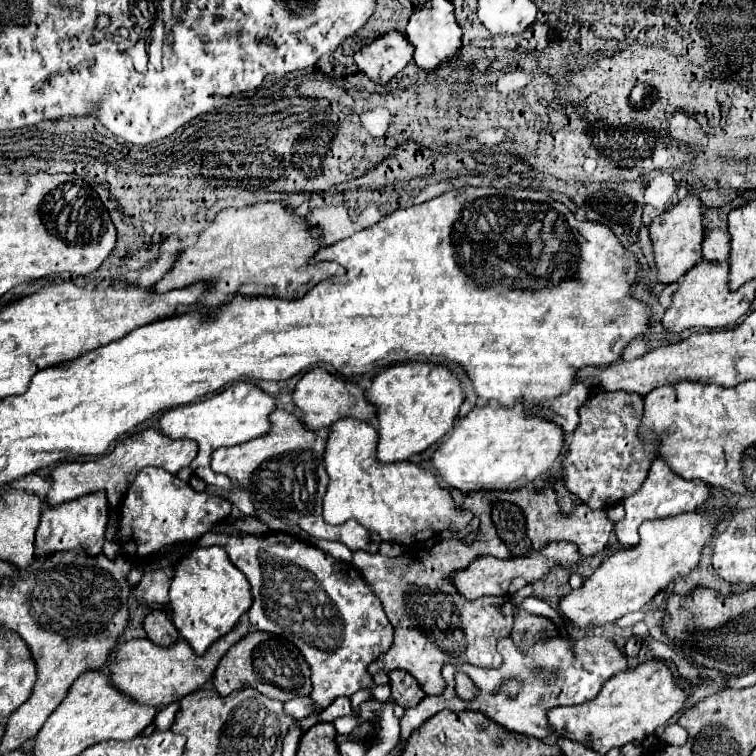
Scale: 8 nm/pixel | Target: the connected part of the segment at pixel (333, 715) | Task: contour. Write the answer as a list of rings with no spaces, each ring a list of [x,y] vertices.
[[[341,696],[337,698],[323,713],[327,722],[333,722],[336,718],[351,715],[351,700],[349,697]]]

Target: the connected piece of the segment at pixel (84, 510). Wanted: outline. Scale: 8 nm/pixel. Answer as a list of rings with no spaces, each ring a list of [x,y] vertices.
[[[91,492],[73,502],[59,506],[47,506],[41,514],[41,524],[37,528],[35,548],[43,554],[67,552],[77,546],[83,546],[87,554],[99,554],[103,548],[103,536],[109,522],[109,502],[105,492]]]

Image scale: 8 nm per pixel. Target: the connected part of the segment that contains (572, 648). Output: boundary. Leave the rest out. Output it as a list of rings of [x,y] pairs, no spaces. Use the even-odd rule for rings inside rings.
[[[501,638],[497,642],[497,650],[503,654],[503,664],[501,668],[477,668],[471,664],[445,664],[443,668],[443,678],[445,678],[445,690],[439,696],[425,696],[415,708],[407,708],[403,718],[401,718],[401,742],[409,738],[409,734],[419,728],[427,718],[441,710],[477,710],[485,712],[485,716],[493,718],[493,722],[501,724],[503,728],[517,732],[517,734],[527,734],[535,736],[539,740],[549,742],[557,738],[557,730],[551,728],[547,712],[557,706],[567,706],[567,704],[581,704],[585,700],[593,700],[605,680],[609,676],[615,676],[621,670],[627,670],[627,660],[619,652],[619,648],[609,640],[609,638],[551,638],[547,644],[533,644],[529,654],[521,654],[511,638]],[[457,672],[467,672],[475,686],[479,688],[479,696],[471,702],[461,700],[453,686],[453,676]]]

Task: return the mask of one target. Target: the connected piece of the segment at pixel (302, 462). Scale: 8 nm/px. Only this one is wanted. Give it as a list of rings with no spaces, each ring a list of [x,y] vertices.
[[[277,408],[269,418],[273,424],[269,434],[249,440],[241,446],[217,448],[211,460],[213,472],[227,474],[233,482],[237,482],[241,488],[247,488],[251,492],[253,504],[257,508],[271,510],[271,514],[291,524],[297,524],[313,538],[343,542],[351,550],[377,552],[381,538],[377,534],[371,536],[371,532],[365,526],[357,524],[355,520],[347,520],[341,526],[331,526],[325,524],[321,516],[321,504],[329,484],[329,476],[323,464],[325,440],[319,438],[315,432],[307,430],[303,422],[299,422],[287,410]]]

